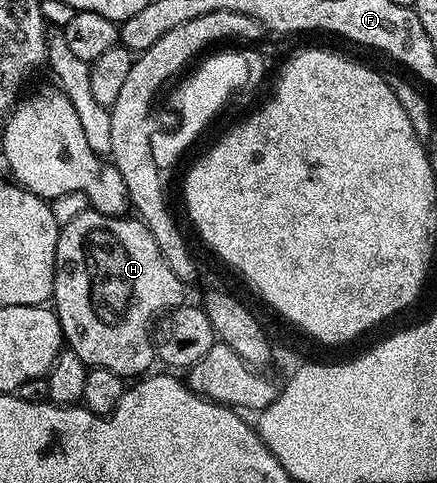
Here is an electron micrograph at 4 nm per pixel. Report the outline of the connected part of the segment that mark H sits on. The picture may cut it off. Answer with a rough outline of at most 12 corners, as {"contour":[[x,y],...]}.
{"contour":[[137,217],[58,231],[52,309],[87,367],[156,362],[150,325],[187,301]]}

